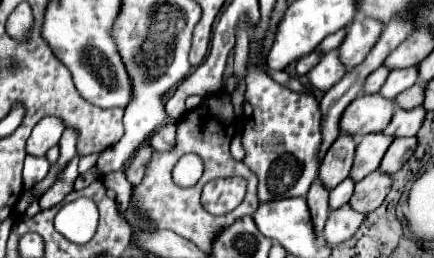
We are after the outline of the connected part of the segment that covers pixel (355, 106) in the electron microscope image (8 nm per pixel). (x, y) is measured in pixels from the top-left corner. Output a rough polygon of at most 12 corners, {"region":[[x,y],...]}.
{"region":[[358,96],[340,118],[354,138],[382,132],[394,100]]}

